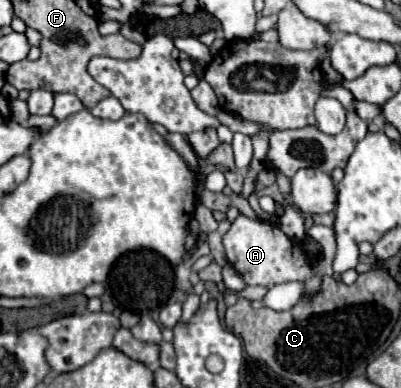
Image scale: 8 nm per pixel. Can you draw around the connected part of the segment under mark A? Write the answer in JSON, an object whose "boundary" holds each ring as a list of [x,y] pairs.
{"boundary":[[[240,214],[232,222],[230,230],[224,234],[222,242],[224,242],[230,266],[238,274],[242,274],[246,284],[272,288],[276,284],[302,280],[302,282],[308,282],[308,292],[316,292],[320,288],[318,278],[312,278],[312,266],[308,264],[302,248],[298,244],[292,244],[292,240],[274,222],[250,220]]]}

